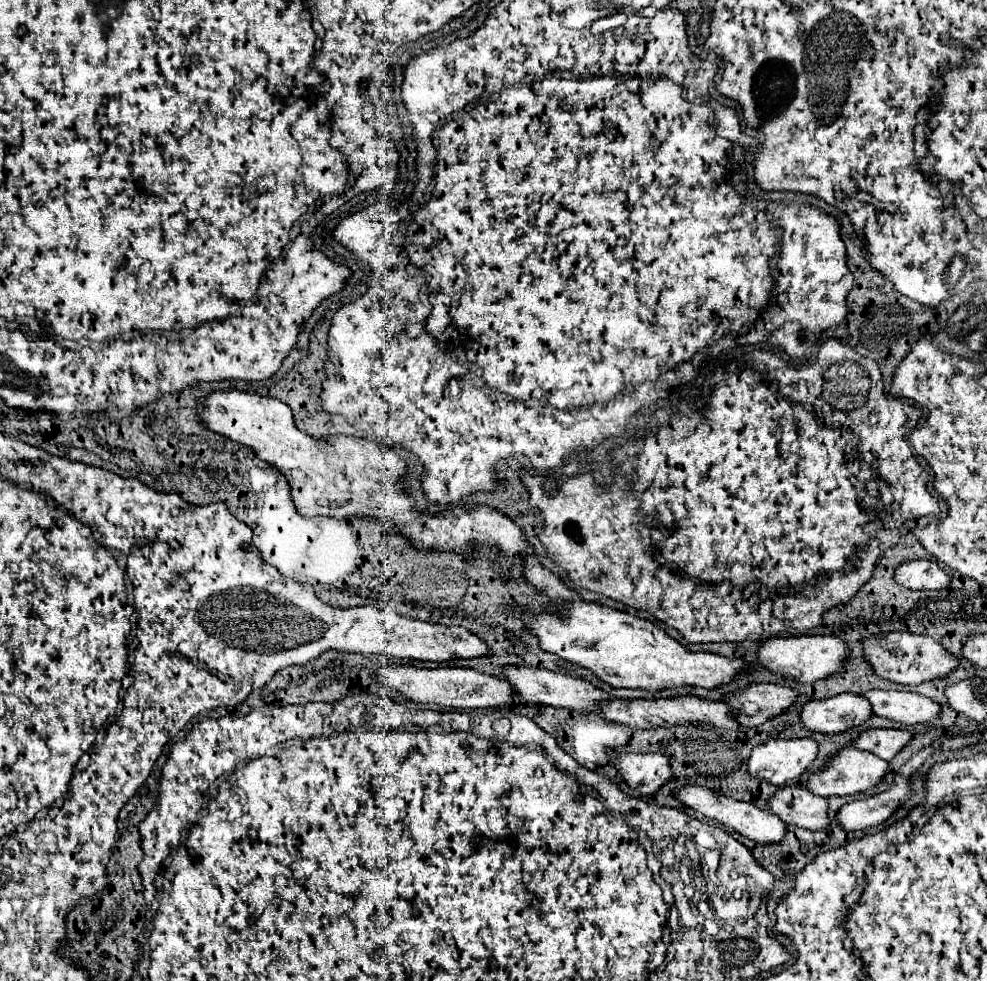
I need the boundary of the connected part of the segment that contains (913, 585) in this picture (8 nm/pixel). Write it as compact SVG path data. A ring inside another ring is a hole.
M911 560L895 568L895 582L911 590L941 590L949 586L945 570L931 560Z

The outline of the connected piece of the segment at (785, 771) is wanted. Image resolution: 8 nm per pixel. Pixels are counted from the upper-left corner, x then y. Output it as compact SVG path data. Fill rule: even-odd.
M769 738L767 742L757 744L751 750L751 756L747 760L747 770L757 780L765 780L773 786L785 786L789 780L799 778L811 766L815 756L817 756L817 742L811 738L793 738L793 740Z

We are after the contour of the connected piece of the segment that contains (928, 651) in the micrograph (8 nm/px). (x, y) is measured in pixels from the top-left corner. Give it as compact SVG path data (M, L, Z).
M889 632L887 636L865 636L863 652L865 652L865 662L875 670L879 678L887 678L897 684L921 684L933 678L947 676L959 662L933 638L911 634L911 632Z

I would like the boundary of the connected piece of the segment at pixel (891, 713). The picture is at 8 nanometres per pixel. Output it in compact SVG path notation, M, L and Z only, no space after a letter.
M867 690L863 698L869 700L875 716L899 724L935 724L941 710L931 698L903 690Z

